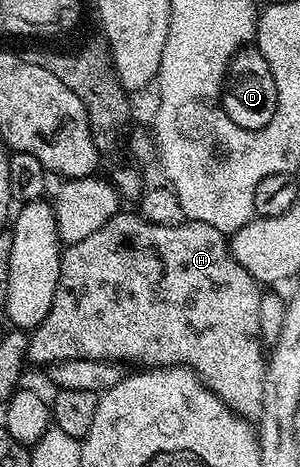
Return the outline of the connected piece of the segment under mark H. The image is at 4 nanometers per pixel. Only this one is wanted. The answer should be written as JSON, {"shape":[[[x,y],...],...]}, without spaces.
{"shape":[[[119,210],[116,215],[96,234],[88,234],[80,242],[69,245],[63,251],[60,262],[60,282],[56,286],[56,298],[52,298],[52,310],[48,310],[48,318],[40,322],[40,326],[29,333],[26,356],[34,364],[49,366],[55,361],[71,360],[72,358],[88,358],[92,360],[117,360],[127,366],[148,368],[191,368],[202,379],[206,387],[211,388],[219,398],[243,418],[257,418],[264,406],[264,374],[268,363],[264,351],[262,331],[260,330],[260,302],[264,295],[258,281],[240,266],[240,262],[230,253],[230,242],[227,233],[216,230],[216,226],[208,226],[204,222],[186,220],[176,226],[160,226],[149,224],[140,214],[134,216],[126,210]]]}

